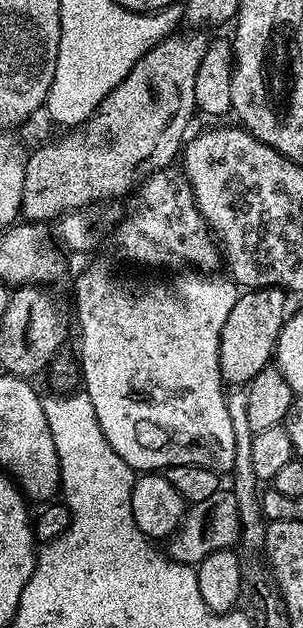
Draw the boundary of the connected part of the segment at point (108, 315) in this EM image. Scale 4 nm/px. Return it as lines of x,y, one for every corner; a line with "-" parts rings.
96,262
96,263
94,263
94,264
93,264
93,266
88,266
88,267
86,267
86,268
85,268
85,270
84,270
84,271
82,271
82,272
81,272
81,274
80,274
80,275
78,275
78,276
77,276
77,278
76,278
76,322
77,322
77,324
78,324
78,325
80,325
80,358
79,358
79,357
78,357
78,369
79,369
79,371
80,371
80,376
81,376
81,379
82,379
82,390
83,390
83,393
85,393
85,394
87,394
87,396
88,396
88,399
89,399
89,400
90,400
90,404
94,404
94,416
98,416
98,424
99,424
99,425
100,425
100,427
101,427
101,428
102,428
102,432
103,432
103,433
104,433
104,435
105,435
105,436
106,436
106,440
107,440
107,441
108,441
108,443
109,443
109,444
110,444
110,448
114,448
114,452
118,452
118,456
122,456
122,460
126,460
126,464
127,464
127,465
128,465
128,466
131,466
131,467
132,467
132,469
133,469
133,471
136,471
136,472
164,472
164,471
167,471
167,469
168,469
168,467
169,467
169,466
177,466
177,465
178,465
178,464
194,464
194,465
195,465
195,466
201,466
201,467
202,467
202,468
210,468
210,469
211,469
211,470
214,470
214,471
217,471
217,472
228,472
228,471
231,471
231,468
232,468
232,457
233,457
233,446
234,446
234,444
235,444
235,442
234,442
234,431
233,431
233,425
232,425
232,423
231,423
231,422
230,422
230,415
229,415
229,413
228,413
228,411
227,411
227,400
226,400
226,398
225,398
225,395
226,395
226,383
225,383
225,381
224,381
224,379
223,379
223,378
221,378
221,376
220,376
220,337
221,337
221,336
222,336
222,328
223,328
223,327
224,327
224,325
225,325
225,324
226,324
226,316
230,316
230,308
231,308
231,307
232,307
232,303
233,303
233,301
234,301
234,293
233,293
233,294
232,294
232,290
233,290
233,291
234,291
234,286
233,286
233,283
232,283
232,282
231,282
231,281
229,281
229,279
228,279
228,278
227,278
227,277
224,277
224,278
225,278
225,279
224,279
224,278
212,278
212,277
216,277
216,276
209,276
209,275
208,275
208,274
207,274
207,273
204,273
204,272
184,272
184,273
181,273
181,274
184,274
184,275
182,275
182,276
181,276
181,278
176,278
176,279
174,279
174,280
173,280
173,282
151,282
151,280
150,280
150,279
148,279
148,278
123,278
123,276
122,276
122,275
120,275
120,274
115,274
115,272
114,272
114,271
112,271
112,270
111,270
111,268
110,268
110,267
108,267
108,266
103,266
103,264
102,264
102,263
100,263
100,262

